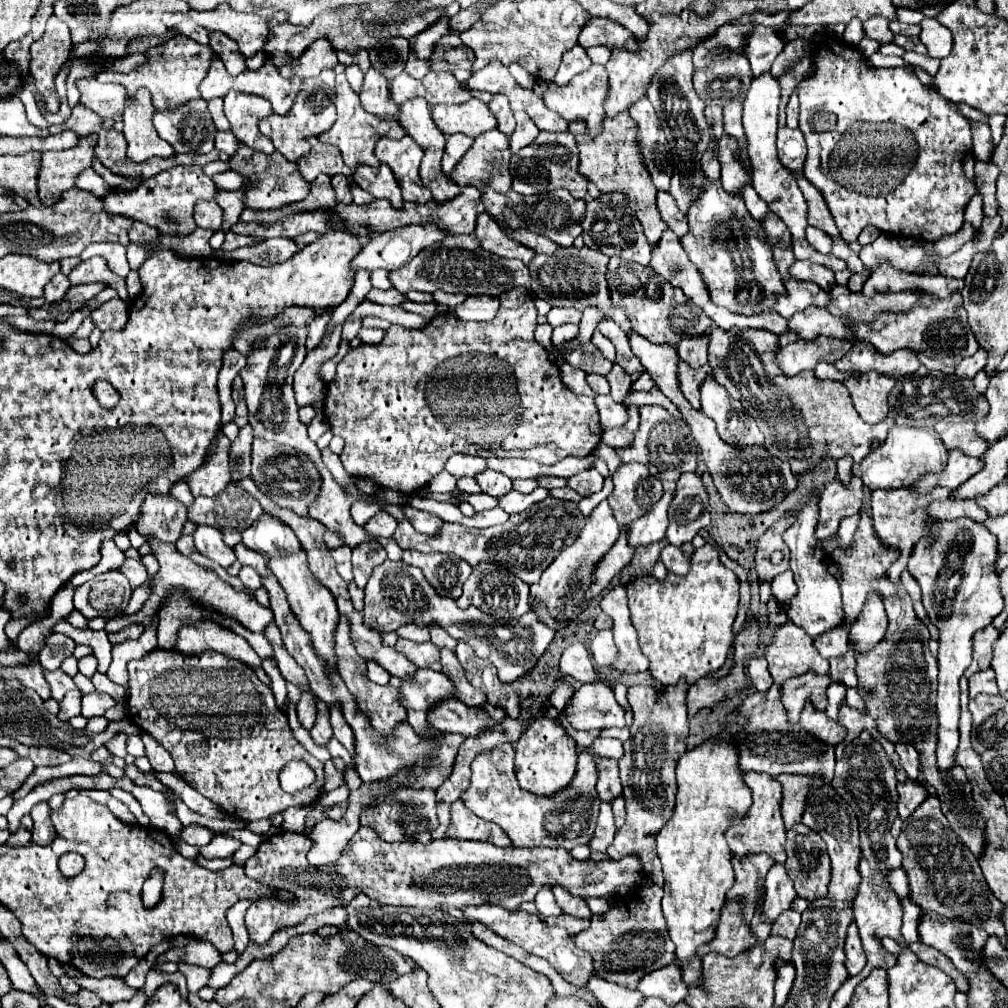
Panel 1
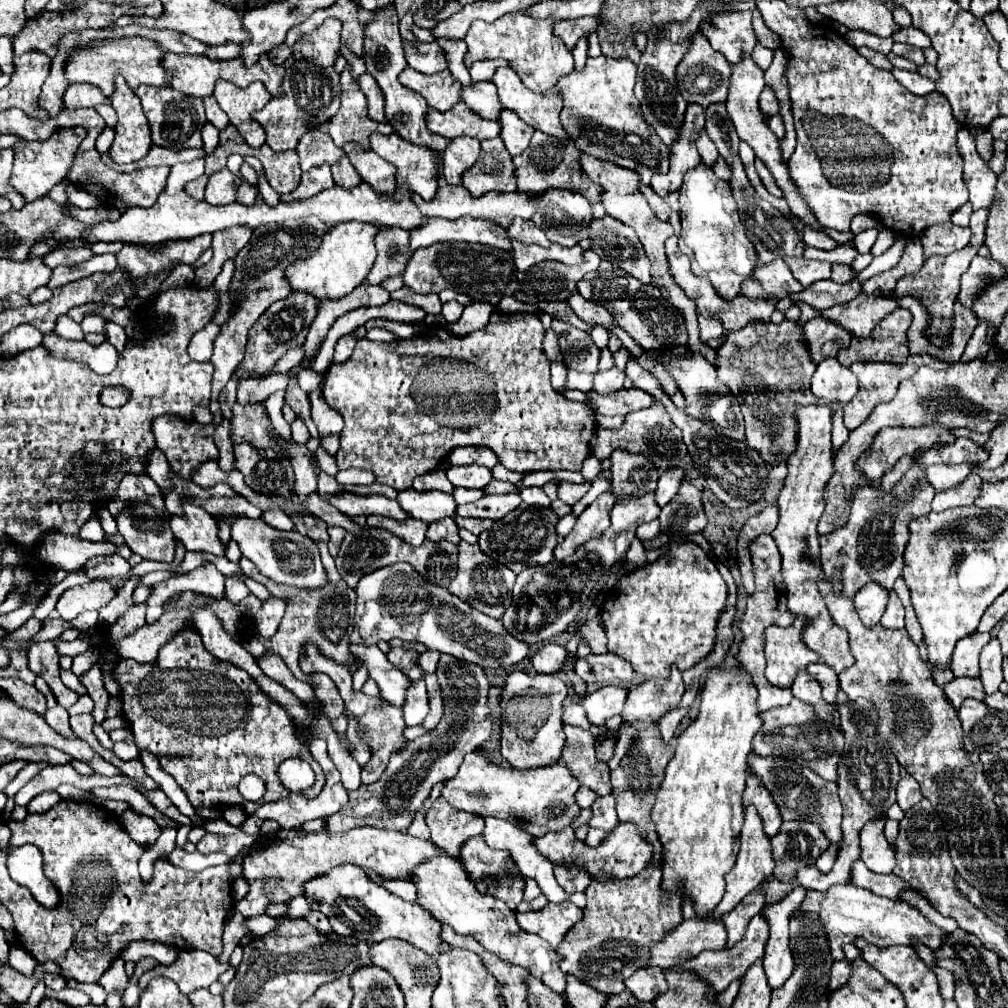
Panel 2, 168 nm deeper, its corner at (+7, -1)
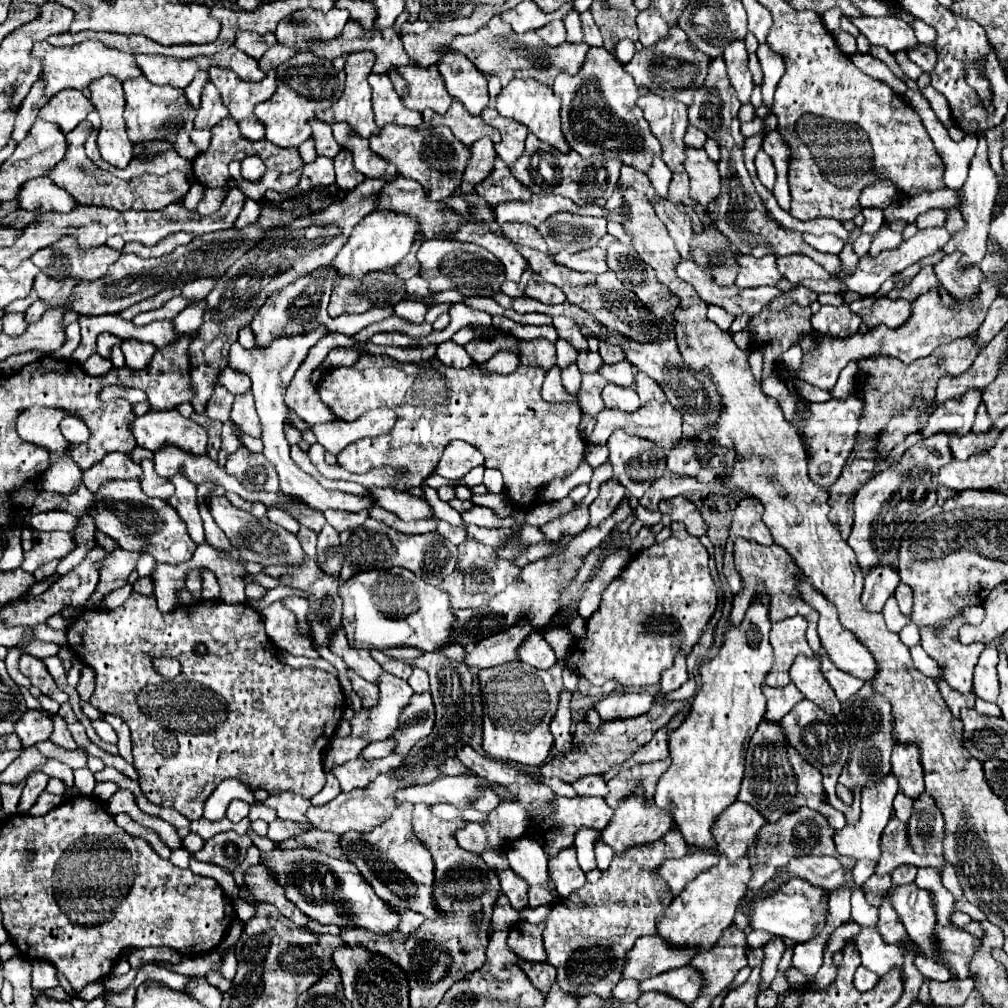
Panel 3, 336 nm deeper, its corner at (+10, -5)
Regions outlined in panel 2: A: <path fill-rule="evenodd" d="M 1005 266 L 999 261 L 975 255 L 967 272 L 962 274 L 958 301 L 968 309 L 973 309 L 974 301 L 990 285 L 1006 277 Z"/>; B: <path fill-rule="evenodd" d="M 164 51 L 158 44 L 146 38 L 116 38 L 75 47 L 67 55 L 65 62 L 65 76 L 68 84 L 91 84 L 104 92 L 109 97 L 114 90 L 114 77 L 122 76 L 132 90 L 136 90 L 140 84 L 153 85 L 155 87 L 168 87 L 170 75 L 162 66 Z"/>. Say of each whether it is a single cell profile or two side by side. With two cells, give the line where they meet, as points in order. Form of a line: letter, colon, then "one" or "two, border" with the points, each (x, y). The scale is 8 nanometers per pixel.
A: one
B: one

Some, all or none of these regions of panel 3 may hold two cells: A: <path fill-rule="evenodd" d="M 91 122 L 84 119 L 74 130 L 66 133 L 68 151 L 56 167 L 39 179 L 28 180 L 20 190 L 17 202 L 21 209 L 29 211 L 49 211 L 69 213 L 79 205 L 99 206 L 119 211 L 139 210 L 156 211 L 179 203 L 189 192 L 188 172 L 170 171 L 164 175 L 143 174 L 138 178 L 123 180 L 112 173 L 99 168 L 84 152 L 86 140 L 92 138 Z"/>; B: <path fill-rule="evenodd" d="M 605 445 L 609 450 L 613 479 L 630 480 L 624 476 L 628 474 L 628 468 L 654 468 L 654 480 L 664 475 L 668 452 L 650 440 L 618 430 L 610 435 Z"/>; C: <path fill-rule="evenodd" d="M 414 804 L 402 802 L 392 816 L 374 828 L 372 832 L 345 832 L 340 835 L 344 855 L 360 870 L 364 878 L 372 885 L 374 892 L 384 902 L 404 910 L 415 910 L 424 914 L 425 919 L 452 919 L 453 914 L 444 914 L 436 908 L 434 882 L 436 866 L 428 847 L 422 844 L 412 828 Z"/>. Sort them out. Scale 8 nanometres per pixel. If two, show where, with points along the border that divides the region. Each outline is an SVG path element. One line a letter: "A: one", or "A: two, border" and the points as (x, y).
A: two, border (47, 176), (63, 187), (79, 204)
B: one
C: one

